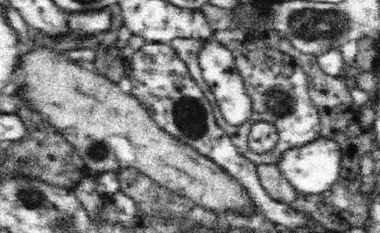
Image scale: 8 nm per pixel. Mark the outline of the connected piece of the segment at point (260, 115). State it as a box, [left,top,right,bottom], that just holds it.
[169,28,321,168]

